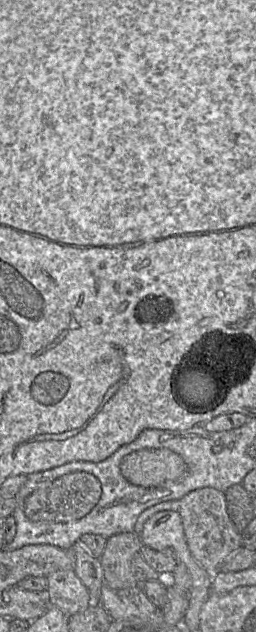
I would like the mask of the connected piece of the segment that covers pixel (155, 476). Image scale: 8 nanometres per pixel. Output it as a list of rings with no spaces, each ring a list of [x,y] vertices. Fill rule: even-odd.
[[[143,449],[126,455],[120,470],[133,485],[152,488],[182,478],[187,466],[180,455],[169,449]]]

